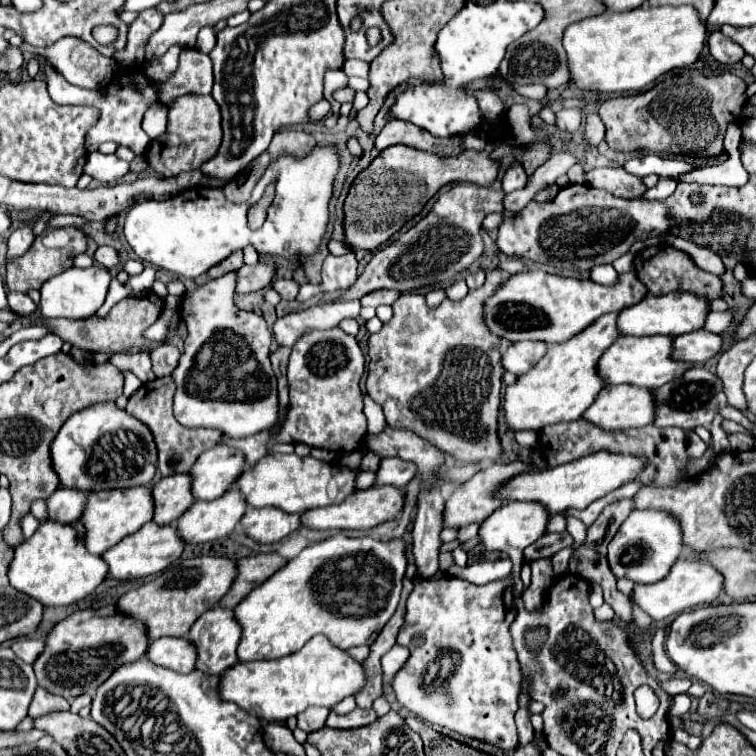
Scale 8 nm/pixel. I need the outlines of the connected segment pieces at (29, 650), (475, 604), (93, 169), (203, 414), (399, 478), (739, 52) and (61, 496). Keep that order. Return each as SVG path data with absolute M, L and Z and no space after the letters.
M20 637L12 641L12 651L26 663L34 663L34 659L40 655L44 649L40 639L30 639L30 637Z
M444 575L414 583L414 591L408 597L404 625L400 627L396 639L398 645L410 651L408 661L392 679L392 689L398 703L430 725L446 727L470 739L486 741L502 751L518 749L520 743L514 713L518 709L522 669L508 631L514 617L516 605L512 597L512 575L482 587L460 577Z
M94 151L87 155L84 173L102 183L116 183L128 173L128 163L118 159L115 154L104 154Z
M228 273L186 293L180 317L188 327L188 337L184 341L184 353L180 355L180 361L172 371L172 379L176 383L174 415L184 427L210 427L222 431L222 435L226 437L242 439L264 429L272 429L276 425L278 391L276 375L268 359L272 333L260 315L252 311L242 311L234 305L234 283L236 273Z
M382 459L378 471L376 471L376 483L374 485L392 485L398 489L404 489L406 483L416 475L416 467L408 461L400 459Z
M714 31L710 37L708 37L708 47L710 47L710 55L718 61L718 63L738 63L742 57L744 57L744 49L732 41L730 37L722 35L722 31Z
M56 489L52 497L46 499L48 507L48 521L56 521L62 525L70 525L78 521L80 513L84 511L84 497L78 489Z

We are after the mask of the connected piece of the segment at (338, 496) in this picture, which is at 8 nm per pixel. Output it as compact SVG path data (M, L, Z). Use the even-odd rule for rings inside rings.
M266 455L250 469L244 469L244 473L236 479L234 487L238 487L244 493L244 499L250 507L262 509L262 507L278 507L286 513L304 513L312 507L326 507L340 503L344 497L348 497L354 491L354 477L356 473L350 469L344 469L340 465L330 465L324 461L316 461L314 457L298 457L292 455Z

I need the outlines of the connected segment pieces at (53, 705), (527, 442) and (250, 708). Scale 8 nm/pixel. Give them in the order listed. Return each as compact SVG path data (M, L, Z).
M36 689L34 699L32 699L32 703L30 703L28 715L30 715L30 717L40 717L40 715L44 715L44 713L62 711L62 709L70 709L70 703L68 703L64 697L52 697L52 693L42 691L42 689Z
M518 431L516 433L516 441L518 441L520 447L534 449L538 445L538 435L534 431Z
M324 635L312 637L300 651L272 661L236 663L220 675L218 695L236 703L242 711L268 723L282 723L308 707L334 707L348 695L356 695L364 685L364 669L346 651L336 649Z

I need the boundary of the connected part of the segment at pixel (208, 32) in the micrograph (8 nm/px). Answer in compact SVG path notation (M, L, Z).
M214 25L202 27L202 29L198 31L196 49L198 49L198 51L204 51L204 53L210 53L210 49L214 47L214 43L216 43L216 37L214 37Z

